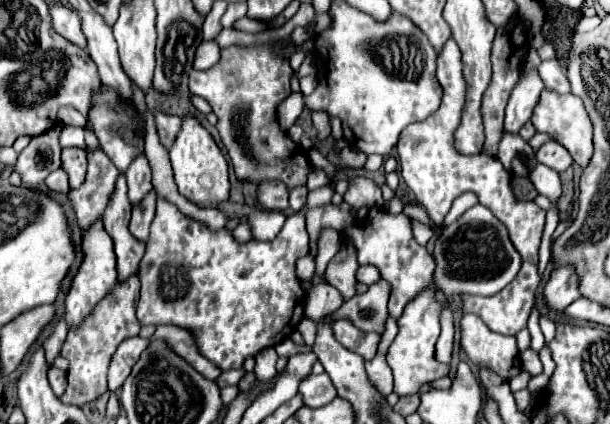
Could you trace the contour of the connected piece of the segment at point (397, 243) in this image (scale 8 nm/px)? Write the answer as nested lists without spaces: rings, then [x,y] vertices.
[[[346,202],[342,204],[324,204],[324,206],[314,206],[310,208],[304,204],[302,208],[306,216],[306,228],[310,234],[310,256],[316,258],[318,254],[318,240],[322,230],[332,228],[342,234],[342,238],[352,240],[352,244],[358,250],[358,264],[372,264],[380,270],[382,278],[390,284],[390,302],[388,302],[388,312],[398,318],[404,310],[404,306],[422,290],[430,284],[432,280],[432,270],[434,270],[434,258],[428,254],[424,246],[420,246],[414,240],[412,234],[412,224],[410,218],[404,214],[390,214],[386,208],[368,208],[364,218],[358,218],[354,214],[354,208],[350,208]]]

